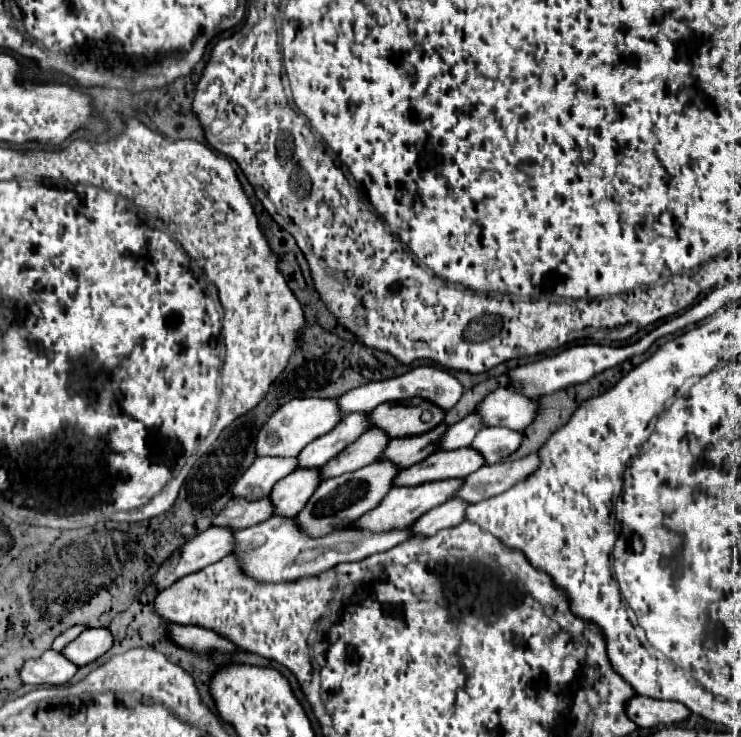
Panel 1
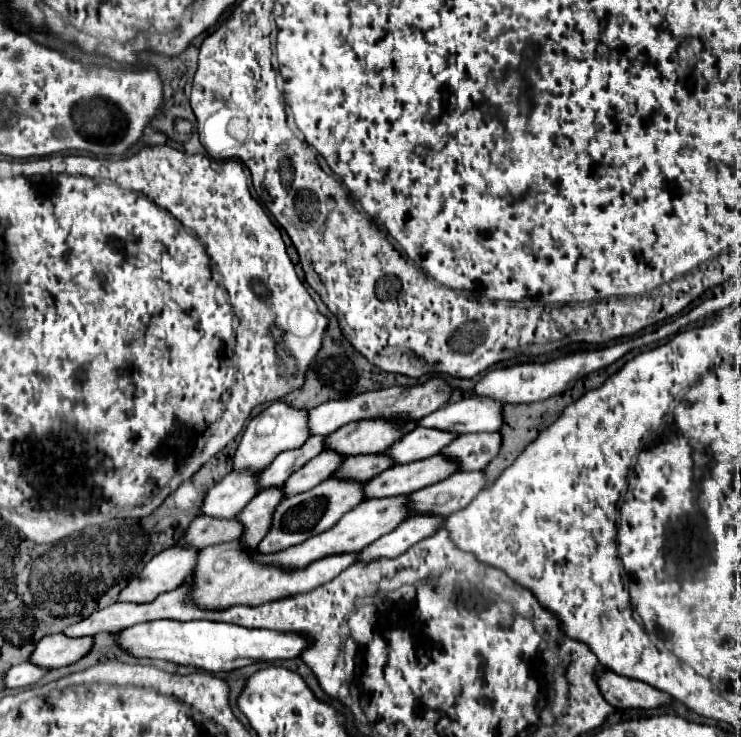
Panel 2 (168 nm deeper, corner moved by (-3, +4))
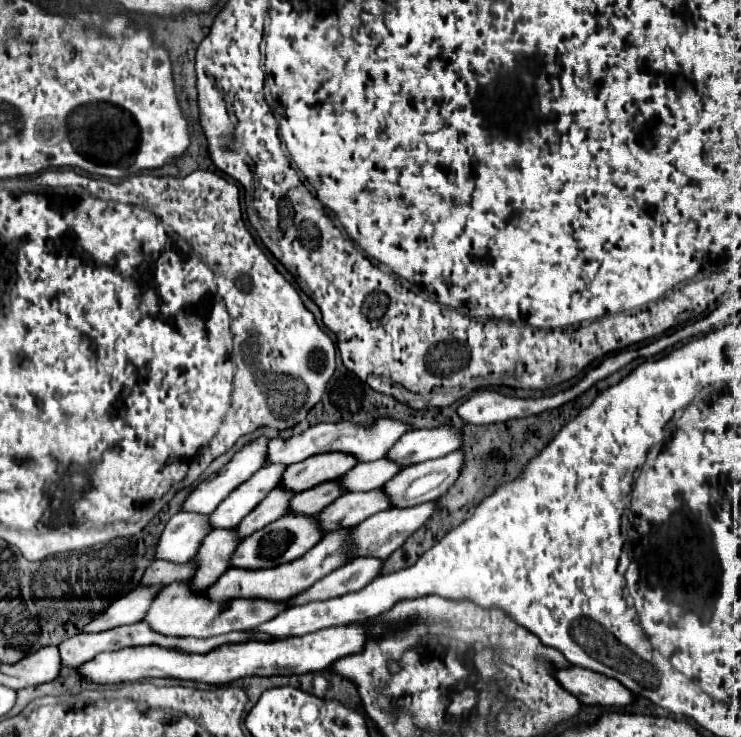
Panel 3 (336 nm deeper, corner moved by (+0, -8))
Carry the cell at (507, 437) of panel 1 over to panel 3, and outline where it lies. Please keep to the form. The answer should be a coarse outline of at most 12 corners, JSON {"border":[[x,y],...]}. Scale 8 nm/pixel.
{"border":[[464,452],[404,468],[384,484],[392,506],[438,500],[464,468]]}

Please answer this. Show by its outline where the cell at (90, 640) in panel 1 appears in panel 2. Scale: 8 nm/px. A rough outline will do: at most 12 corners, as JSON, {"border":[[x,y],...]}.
{"border":[[65,634],[39,640],[29,660],[39,668],[61,668],[81,660],[91,638]]}

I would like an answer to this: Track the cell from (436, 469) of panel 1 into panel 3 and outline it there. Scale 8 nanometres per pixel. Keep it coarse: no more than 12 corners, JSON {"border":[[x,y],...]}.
{"border":[[382,488],[348,492],[318,518],[324,532],[352,528],[392,504]]}

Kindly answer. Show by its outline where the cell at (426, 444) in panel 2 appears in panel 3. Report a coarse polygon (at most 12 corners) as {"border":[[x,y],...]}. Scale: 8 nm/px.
{"border":[[380,458],[358,464],[338,482],[346,492],[382,488],[406,466]]}

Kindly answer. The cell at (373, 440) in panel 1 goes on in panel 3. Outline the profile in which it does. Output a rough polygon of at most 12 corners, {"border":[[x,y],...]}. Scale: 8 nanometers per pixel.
{"border":[[274,488],[240,524],[242,538],[290,508],[292,492]]}

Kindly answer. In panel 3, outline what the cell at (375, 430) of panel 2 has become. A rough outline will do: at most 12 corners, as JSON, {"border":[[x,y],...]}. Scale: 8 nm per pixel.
{"border":[[342,452],[286,468],[282,486],[302,492],[344,476],[356,460]]}

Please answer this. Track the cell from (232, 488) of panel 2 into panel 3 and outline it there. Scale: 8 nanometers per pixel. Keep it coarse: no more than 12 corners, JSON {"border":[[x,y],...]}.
{"border":[[172,516],[156,558],[186,562],[200,548],[208,516]]}

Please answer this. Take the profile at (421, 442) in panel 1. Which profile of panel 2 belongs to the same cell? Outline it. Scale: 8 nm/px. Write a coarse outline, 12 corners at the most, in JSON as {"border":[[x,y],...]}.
{"border":[[379,456],[343,460],[335,478],[367,482],[391,462]]}

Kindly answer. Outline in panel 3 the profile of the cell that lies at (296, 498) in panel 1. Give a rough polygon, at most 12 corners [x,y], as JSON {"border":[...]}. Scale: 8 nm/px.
{"border":[[218,528],[194,556],[194,590],[206,590],[232,566],[240,538]]}

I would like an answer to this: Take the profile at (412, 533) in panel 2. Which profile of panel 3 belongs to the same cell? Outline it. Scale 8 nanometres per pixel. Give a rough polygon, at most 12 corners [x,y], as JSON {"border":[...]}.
{"border":[[354,558],[324,576],[290,604],[328,600],[360,590],[384,560]]}

